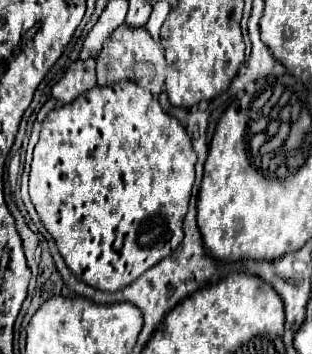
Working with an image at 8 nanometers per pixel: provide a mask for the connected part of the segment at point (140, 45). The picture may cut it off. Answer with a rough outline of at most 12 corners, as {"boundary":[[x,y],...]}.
{"boundary":[[121,25],[97,57],[97,83],[135,81],[159,95],[161,45]]}

